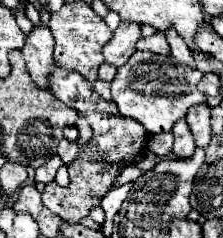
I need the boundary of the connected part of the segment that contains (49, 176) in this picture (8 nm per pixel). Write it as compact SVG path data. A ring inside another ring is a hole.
M57 154L51 156L49 162L45 162L43 166L37 168L37 172L35 172L35 182L43 182L43 184L53 182L53 180L55 180L55 172L57 172L57 168L59 168L61 164L63 164L63 160L61 160Z

